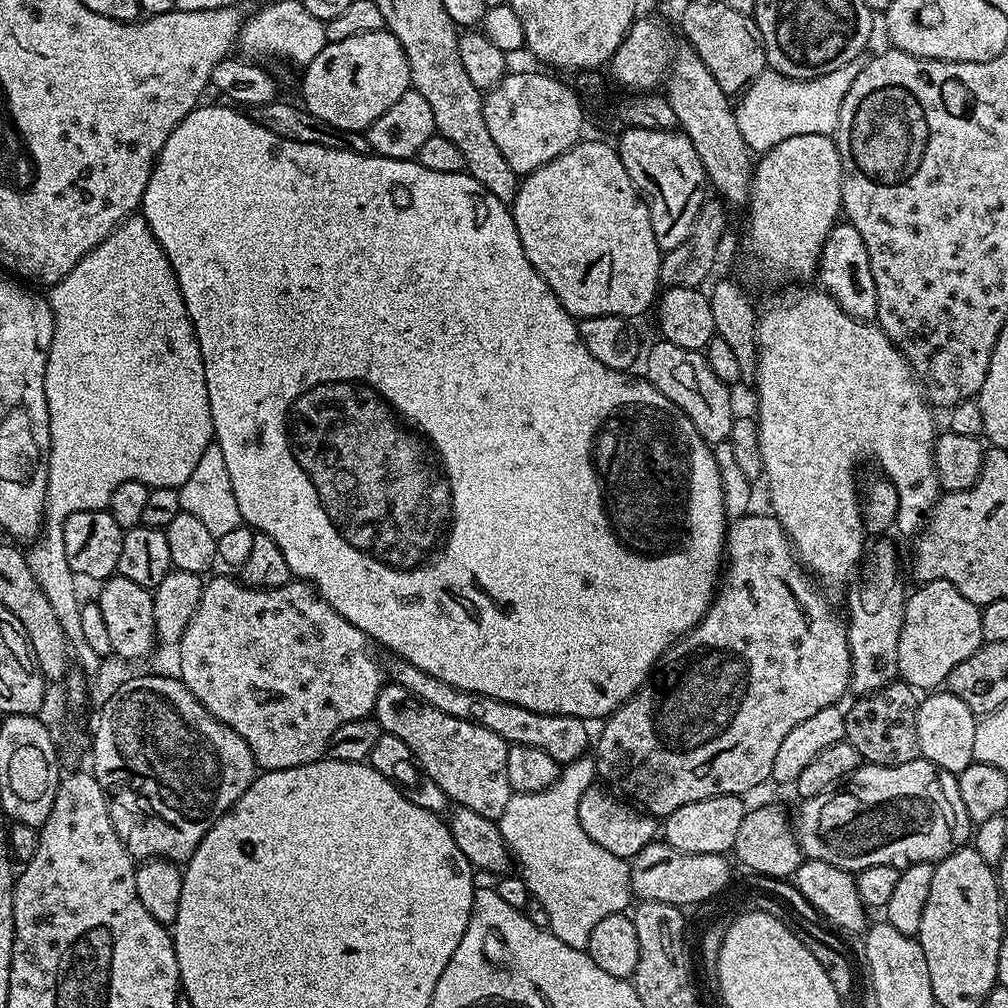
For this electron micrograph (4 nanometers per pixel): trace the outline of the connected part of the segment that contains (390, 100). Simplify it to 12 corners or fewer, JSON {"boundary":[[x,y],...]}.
{"boundary":[[387,30],[325,43],[303,107],[364,132],[412,79]]}

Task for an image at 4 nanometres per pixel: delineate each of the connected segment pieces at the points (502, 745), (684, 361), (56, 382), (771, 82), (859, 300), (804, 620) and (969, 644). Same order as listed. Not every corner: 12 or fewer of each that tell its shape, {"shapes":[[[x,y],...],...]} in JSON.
{"shapes":[[[391,682],[374,719],[453,805],[499,821],[510,746]],[[657,339],[646,379],[710,446],[728,439],[733,389],[703,351]],[[133,214],[51,285],[28,565],[83,643],[62,530],[214,443],[172,263]],[[859,59],[813,80],[758,74],[735,105],[748,149],[832,136]],[[838,222],[818,284],[850,318],[875,321],[866,242]],[[775,516],[603,721],[653,818],[772,775],[839,705],[848,630]],[[945,580],[904,601],[898,676],[936,690],[984,643]]]}

